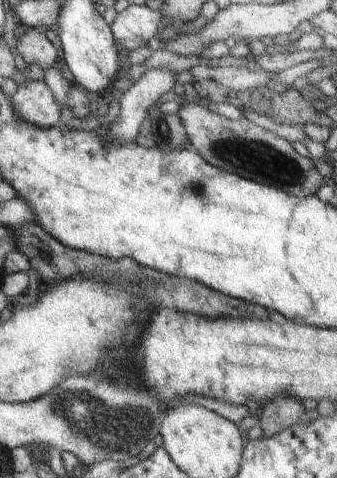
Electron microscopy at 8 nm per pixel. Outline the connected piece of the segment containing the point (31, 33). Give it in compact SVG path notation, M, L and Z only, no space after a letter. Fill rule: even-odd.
M35 28L21 29L17 35L17 53L23 57L27 65L35 64L43 69L49 69L61 62L59 52L54 48L43 32Z

